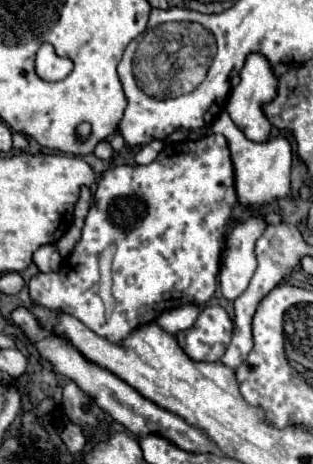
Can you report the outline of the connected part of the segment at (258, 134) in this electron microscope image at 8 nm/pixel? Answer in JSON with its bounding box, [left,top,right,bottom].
[227,55,277,141]

